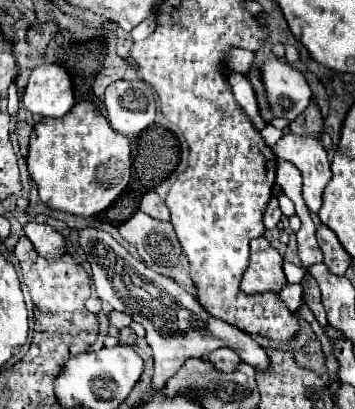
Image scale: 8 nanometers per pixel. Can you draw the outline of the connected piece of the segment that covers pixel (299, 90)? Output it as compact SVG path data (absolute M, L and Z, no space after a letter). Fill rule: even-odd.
M270 59L262 67L262 81L266 85L270 109L276 117L294 121L308 107L312 91L306 77L296 67Z

